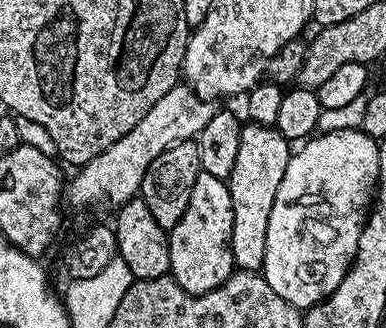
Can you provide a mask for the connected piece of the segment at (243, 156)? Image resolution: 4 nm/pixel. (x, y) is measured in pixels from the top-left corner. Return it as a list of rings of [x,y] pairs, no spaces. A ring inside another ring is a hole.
[[[251,122],[243,126],[236,166],[228,180],[232,193],[232,257],[237,270],[262,271],[268,245],[268,217],[272,217],[272,201],[276,201],[276,189],[284,181],[291,154],[291,140],[274,127]]]

